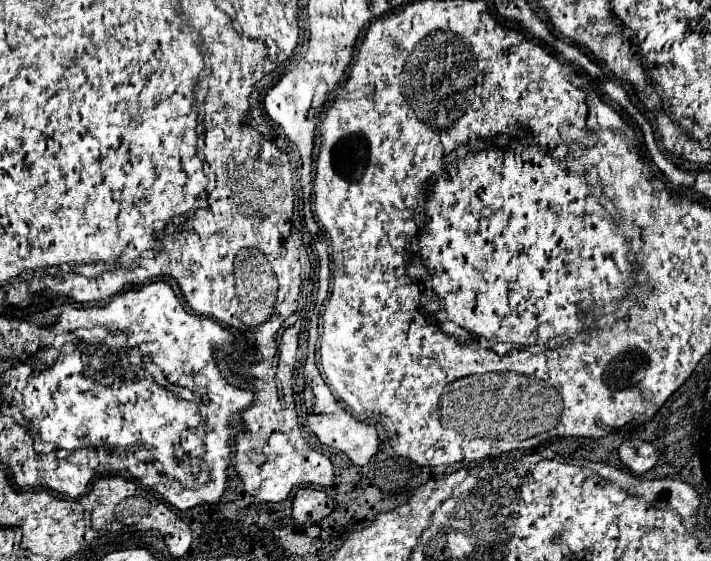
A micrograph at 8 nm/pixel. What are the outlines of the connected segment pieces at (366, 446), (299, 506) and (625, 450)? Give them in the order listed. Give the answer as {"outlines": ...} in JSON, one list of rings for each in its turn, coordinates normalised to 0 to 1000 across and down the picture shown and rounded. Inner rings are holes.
{"outlines":[[[[443,608],[443,633],[437,633],[440,626],[435,626],[429,643],[426,708],[429,708],[429,725],[432,725],[432,754],[435,754],[437,768],[449,779],[451,790],[457,790],[474,804],[482,804],[496,822],[496,829],[516,829],[533,800],[530,765],[525,758],[513,758],[508,750],[499,750],[482,729],[482,722],[468,708],[466,693],[457,686],[457,679],[454,679],[454,672],[444,652],[444,615],[446,608]]],[[[421,872],[412,889],[412,932],[432,936],[449,932],[468,911],[468,889],[454,875],[443,872]]],[[[879,786],[871,797],[871,818],[887,843],[902,847],[924,825],[927,811],[924,800],[907,786]]]]}

